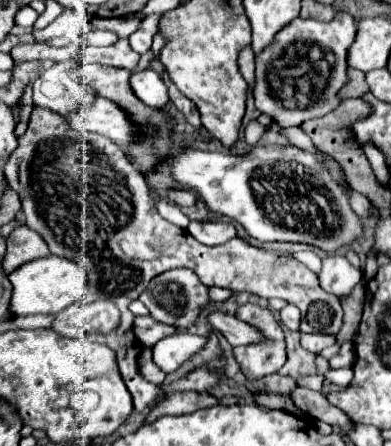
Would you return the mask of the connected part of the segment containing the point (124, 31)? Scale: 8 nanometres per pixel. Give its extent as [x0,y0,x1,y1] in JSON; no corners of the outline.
[91,18,139,38]

